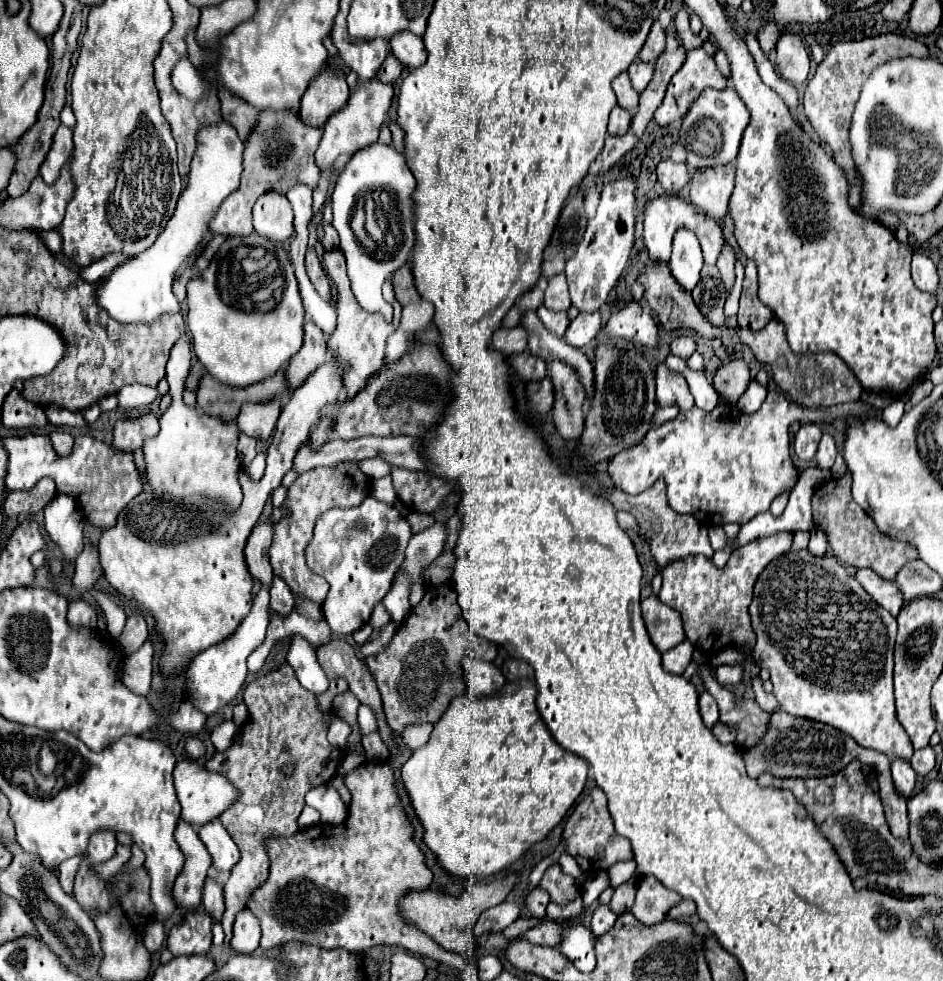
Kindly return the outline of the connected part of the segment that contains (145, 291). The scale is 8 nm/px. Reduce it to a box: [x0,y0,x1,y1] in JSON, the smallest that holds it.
[98,122,242,324]

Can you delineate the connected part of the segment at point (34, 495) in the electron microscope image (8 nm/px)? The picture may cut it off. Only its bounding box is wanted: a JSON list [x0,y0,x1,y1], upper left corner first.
[4,478,56,516]

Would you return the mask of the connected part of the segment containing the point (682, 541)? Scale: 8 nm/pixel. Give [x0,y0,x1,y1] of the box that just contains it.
[604,480,714,568]

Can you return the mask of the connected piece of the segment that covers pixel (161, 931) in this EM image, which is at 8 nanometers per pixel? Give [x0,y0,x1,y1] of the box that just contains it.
[144,920,166,954]

